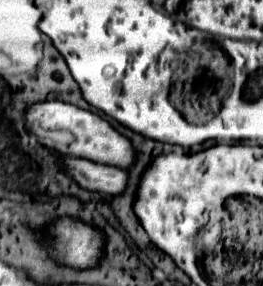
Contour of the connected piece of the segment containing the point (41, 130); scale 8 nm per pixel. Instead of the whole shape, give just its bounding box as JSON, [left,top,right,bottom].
[26,100,134,168]

